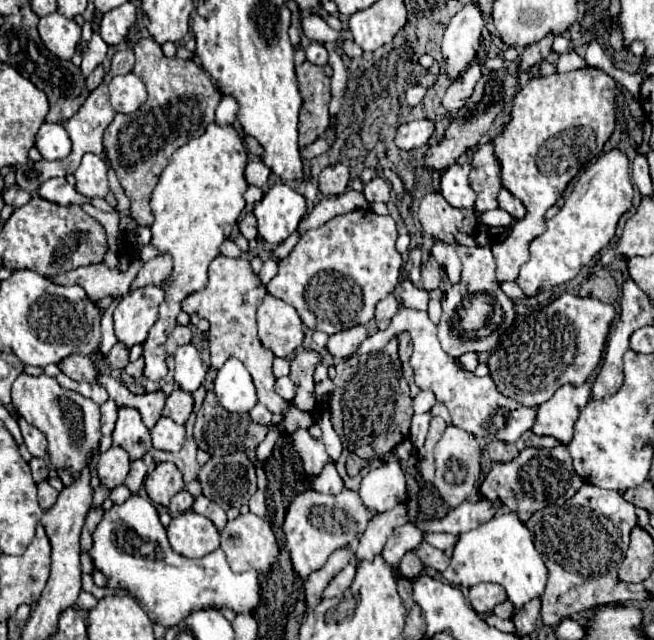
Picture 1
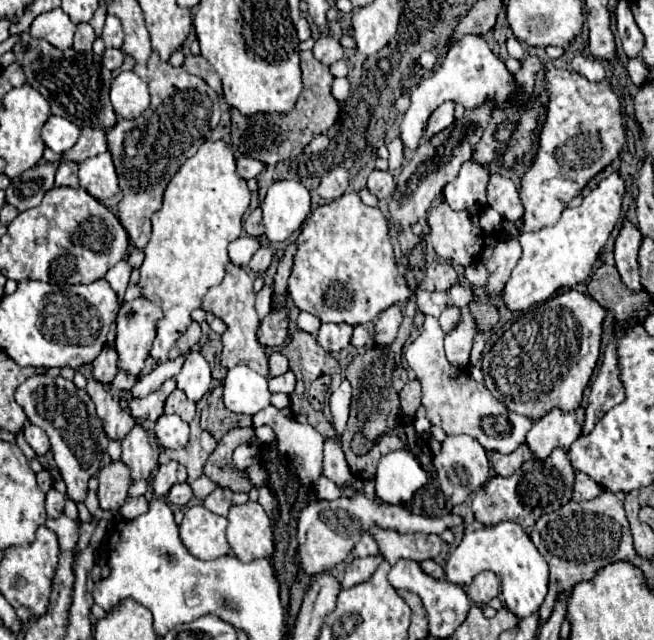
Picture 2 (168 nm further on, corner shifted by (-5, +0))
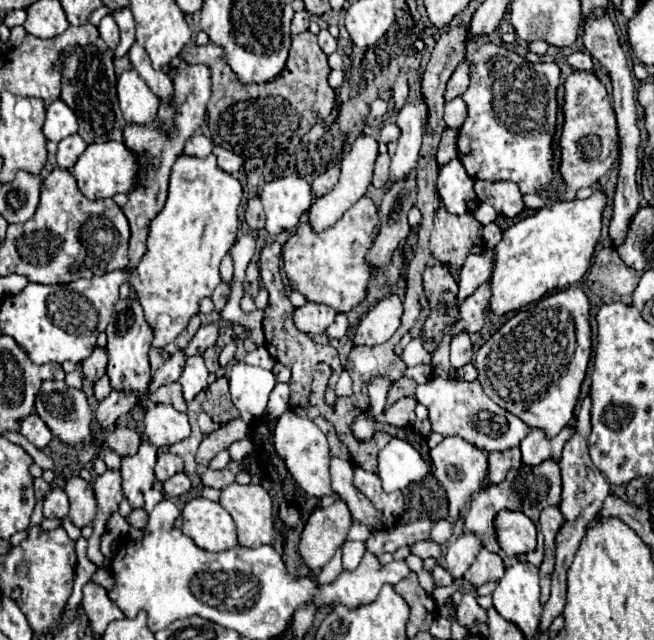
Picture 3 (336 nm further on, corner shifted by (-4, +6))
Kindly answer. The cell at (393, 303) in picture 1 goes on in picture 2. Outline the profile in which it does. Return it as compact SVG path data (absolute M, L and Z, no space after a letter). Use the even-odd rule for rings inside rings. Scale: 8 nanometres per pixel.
M393 304L379 314L377 324L375 324L373 342L377 346L389 346L389 342L393 342L393 338L397 336L399 324L401 324L401 310L397 304Z

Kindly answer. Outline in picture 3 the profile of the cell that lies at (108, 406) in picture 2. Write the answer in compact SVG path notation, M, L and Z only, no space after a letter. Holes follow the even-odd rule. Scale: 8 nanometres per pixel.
M116 426L114 430L110 430L110 434L106 436L106 444L116 450L120 456L130 456L132 452L136 452L136 444L140 444L140 436L136 434L134 428L130 426Z

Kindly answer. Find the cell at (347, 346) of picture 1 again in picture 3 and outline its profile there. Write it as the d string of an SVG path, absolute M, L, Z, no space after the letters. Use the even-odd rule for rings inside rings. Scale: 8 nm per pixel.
M306 302L304 308L294 310L294 324L298 330L302 330L306 334L322 336L326 332L326 328L334 322L336 314L338 312L334 308L328 308L324 304Z

